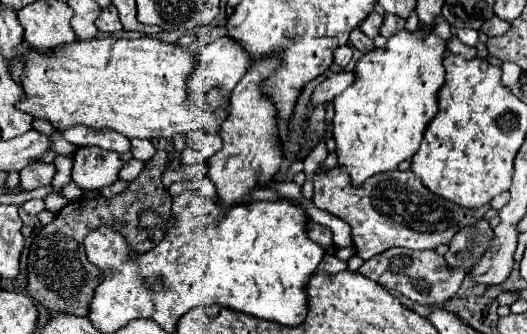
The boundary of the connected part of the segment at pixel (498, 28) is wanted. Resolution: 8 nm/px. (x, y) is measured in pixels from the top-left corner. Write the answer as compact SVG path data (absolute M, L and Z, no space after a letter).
M493 16L493 18L489 18L489 20L481 26L481 30L483 30L487 36L501 36L501 34L505 34L505 32L509 30L509 26L511 26L511 22L507 22L507 20L499 18L499 16Z

